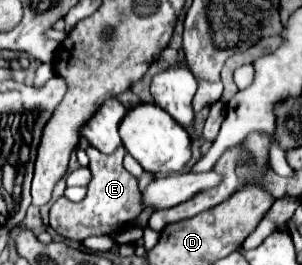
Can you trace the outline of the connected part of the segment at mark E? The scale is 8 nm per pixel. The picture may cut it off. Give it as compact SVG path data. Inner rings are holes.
M94 147L86 149L90 157L90 169L92 169L92 181L88 185L88 193L80 203L70 203L64 196L60 197L52 209L50 209L50 227L56 229L62 237L74 241L84 241L90 235L110 235L116 233L120 227L126 227L138 219L138 215L144 209L142 193L138 189L136 177L132 177L124 165L124 155L106 157Z

